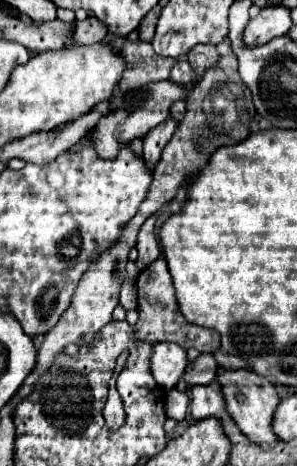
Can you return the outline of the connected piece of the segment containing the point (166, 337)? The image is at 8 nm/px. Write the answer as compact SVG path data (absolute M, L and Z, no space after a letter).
M158 258L148 268L144 268L136 280L138 288L138 322L134 326L134 334L140 342L156 344L156 342L176 342L184 350L196 348L198 352L214 352L220 348L220 336L216 336L216 330L206 330L200 326L194 326L186 322L186 318L178 310L178 302L174 296L172 278L168 274L166 262Z

